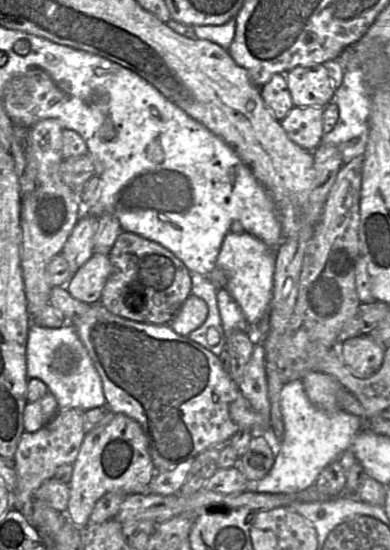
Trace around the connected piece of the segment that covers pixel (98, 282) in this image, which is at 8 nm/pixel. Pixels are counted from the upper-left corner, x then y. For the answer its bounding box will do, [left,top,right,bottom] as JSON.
[65,254,111,302]

